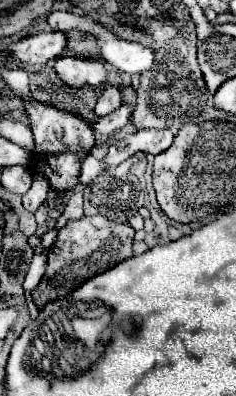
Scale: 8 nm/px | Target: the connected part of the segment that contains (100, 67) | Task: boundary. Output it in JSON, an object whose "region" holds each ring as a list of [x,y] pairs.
{"region":[[[59,57],[53,65],[57,77],[71,89],[81,89],[85,85],[99,87],[107,81],[107,69],[97,57]]]}

